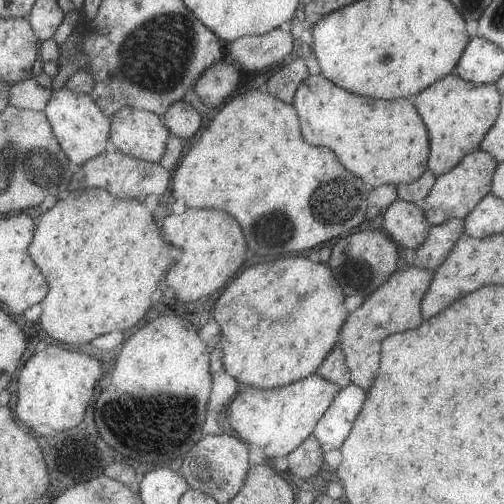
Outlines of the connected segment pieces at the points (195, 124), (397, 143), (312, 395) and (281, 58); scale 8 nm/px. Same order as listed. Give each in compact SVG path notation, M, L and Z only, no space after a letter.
M177 101L167 114L161 116L173 134L187 140L195 136L203 126L204 115L185 101Z
M320 72L311 75L297 89L293 106L298 108L305 140L316 147L330 148L349 172L355 173L372 187L413 183L427 172L431 137L412 97L395 100L366 98L336 85Z
M318 372L310 374L304 379L288 384L281 388L260 389L251 385L246 385L234 398L226 416L229 424L238 432L247 444L254 444L262 448L266 458L275 458L275 456L289 456L303 441L313 435L318 422L326 414L329 407L334 403L335 397L342 391L340 384L330 381L327 377L321 376Z
M281 28L264 35L245 35L225 46L227 56L243 70L257 72L282 64L295 50L293 34Z

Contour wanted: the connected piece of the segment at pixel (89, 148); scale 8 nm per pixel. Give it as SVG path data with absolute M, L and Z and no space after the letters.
M69 87L52 88L51 100L44 111L51 121L63 150L78 168L88 160L94 159L111 149L112 120L106 112L103 112L92 95L75 92Z

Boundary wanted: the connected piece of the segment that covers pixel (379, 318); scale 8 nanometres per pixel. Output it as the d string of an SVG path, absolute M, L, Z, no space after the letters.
M413 264L399 269L387 284L370 294L362 305L349 313L342 328L342 349L346 354L352 382L369 391L382 367L383 341L395 333L419 328L424 321L422 302L434 282L436 271Z

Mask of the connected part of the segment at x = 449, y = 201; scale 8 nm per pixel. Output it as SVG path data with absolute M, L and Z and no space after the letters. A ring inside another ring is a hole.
M482 148L467 155L451 172L439 175L430 195L421 207L432 225L440 225L451 219L466 219L470 212L491 194L494 188L494 174L498 160Z

